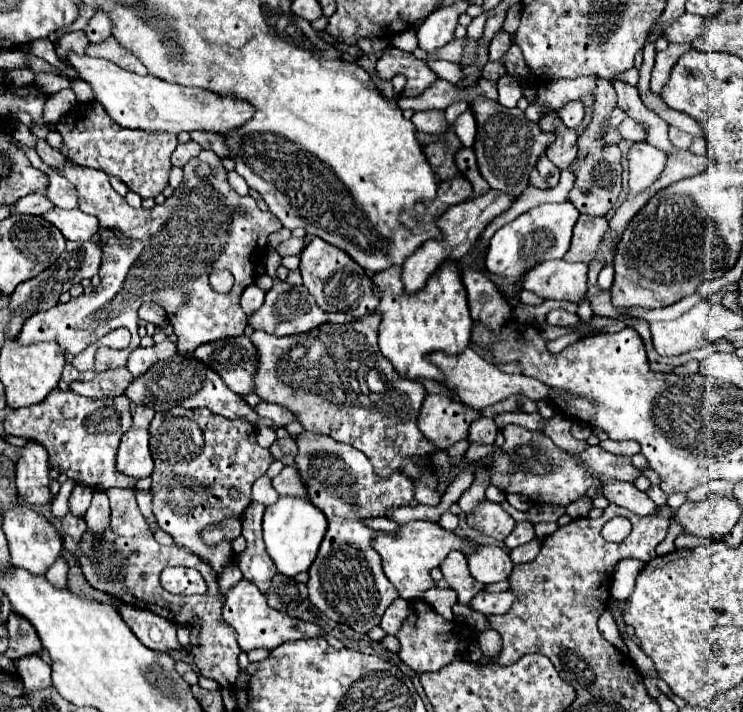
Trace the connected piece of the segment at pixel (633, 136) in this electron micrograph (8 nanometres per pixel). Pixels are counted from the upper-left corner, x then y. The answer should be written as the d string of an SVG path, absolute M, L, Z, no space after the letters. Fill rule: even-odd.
M626 118L622 124L620 124L620 136L630 140L630 142L640 142L640 140L646 140L646 126L642 126L640 122L636 124L632 118Z

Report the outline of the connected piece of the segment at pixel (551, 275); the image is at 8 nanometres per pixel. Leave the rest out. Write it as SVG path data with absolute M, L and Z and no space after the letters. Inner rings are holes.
M550 260L532 268L522 280L524 288L544 300L566 300L578 304L582 322L590 322L592 308L586 299L588 264L570 264L566 260Z

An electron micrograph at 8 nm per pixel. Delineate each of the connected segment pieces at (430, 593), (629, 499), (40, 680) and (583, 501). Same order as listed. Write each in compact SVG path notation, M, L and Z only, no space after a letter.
M430 588L424 592L424 600L430 602L434 606L434 610L438 610L438 614L442 614L442 618L446 618L446 622L450 622L450 618L454 618L454 614L452 614L452 604L456 604L456 592L454 590Z
M608 482L602 488L604 488L604 496L610 502L614 502L616 506L628 508L634 514L648 516L648 514L656 514L658 512L658 506L644 492L640 492L634 484L628 484L628 482Z
M30 654L30 656L24 656L20 660L14 660L14 666L16 666L18 676L22 678L24 688L28 692L52 686L52 680L50 680L52 668L38 654Z
M580 498L580 500L576 500L574 504L570 504L570 506L566 508L566 514L572 516L572 518L588 516L590 508L592 508L592 500L590 500L590 498Z

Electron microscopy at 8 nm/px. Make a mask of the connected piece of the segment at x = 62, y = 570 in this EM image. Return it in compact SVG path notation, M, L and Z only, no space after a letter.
M58 558L58 560L50 566L50 570L48 570L48 574L46 574L46 580L48 580L52 586L56 586L56 588L66 588L66 562L64 562L62 558Z

